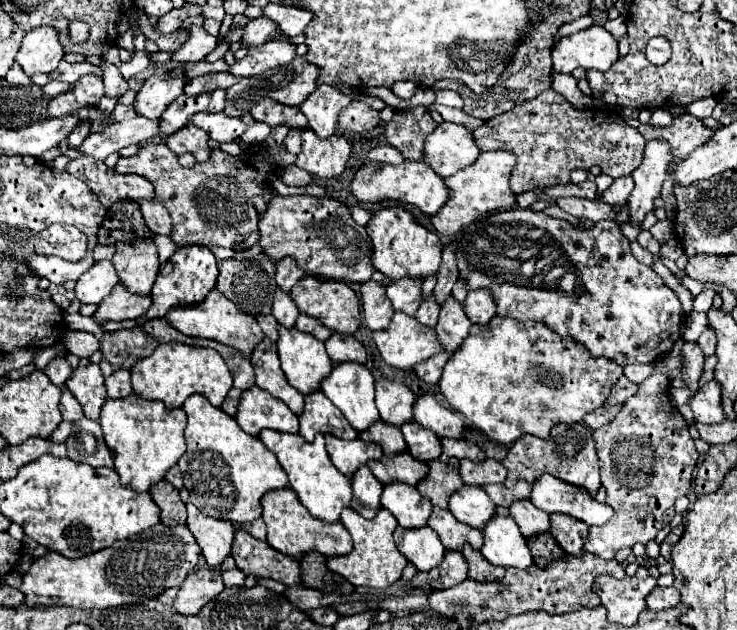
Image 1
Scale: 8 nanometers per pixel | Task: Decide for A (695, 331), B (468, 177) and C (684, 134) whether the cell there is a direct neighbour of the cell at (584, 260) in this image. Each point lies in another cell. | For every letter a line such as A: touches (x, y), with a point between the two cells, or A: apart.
A: touches (680, 326)
B: touches (483, 216)
C: apart

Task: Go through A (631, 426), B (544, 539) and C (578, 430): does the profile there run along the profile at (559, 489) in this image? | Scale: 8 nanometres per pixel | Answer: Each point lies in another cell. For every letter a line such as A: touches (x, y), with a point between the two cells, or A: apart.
A: touches (609, 519)
B: apart
C: touches (564, 481)

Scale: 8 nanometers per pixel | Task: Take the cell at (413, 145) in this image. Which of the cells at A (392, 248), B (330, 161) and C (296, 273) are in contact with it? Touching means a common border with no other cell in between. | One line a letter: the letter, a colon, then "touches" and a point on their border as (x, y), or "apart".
A: apart
B: apart
C: apart

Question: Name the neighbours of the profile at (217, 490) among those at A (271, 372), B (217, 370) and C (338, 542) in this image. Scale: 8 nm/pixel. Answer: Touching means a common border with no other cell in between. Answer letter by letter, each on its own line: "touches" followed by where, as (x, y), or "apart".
A: apart
B: touches (204, 397)
C: touches (268, 492)

